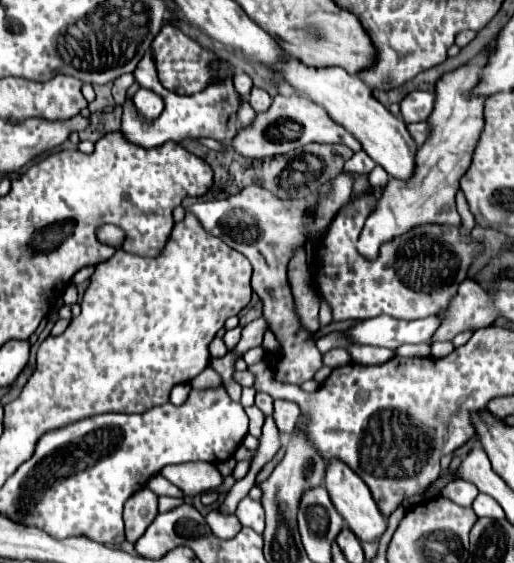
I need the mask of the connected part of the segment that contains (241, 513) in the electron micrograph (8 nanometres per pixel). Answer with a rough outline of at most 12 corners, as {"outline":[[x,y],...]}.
{"outline":[[245,496],[235,516],[241,526],[263,534],[265,516],[259,500]]}

